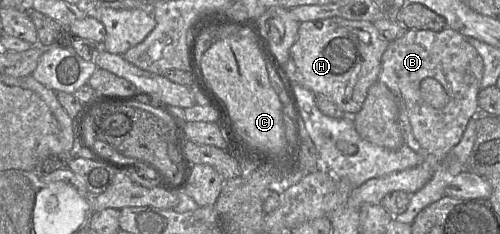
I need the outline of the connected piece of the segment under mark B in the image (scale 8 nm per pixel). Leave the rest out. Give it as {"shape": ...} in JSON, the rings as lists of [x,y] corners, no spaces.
{"shape":[[[444,28],[441,31],[408,29],[404,35],[390,42],[381,58],[381,68],[378,81],[385,84],[395,95],[399,105],[398,125],[403,136],[404,144],[423,157],[423,161],[437,167],[462,138],[469,120],[479,113],[478,94],[481,90],[480,83],[483,75],[483,61],[476,49],[460,33]]]}

